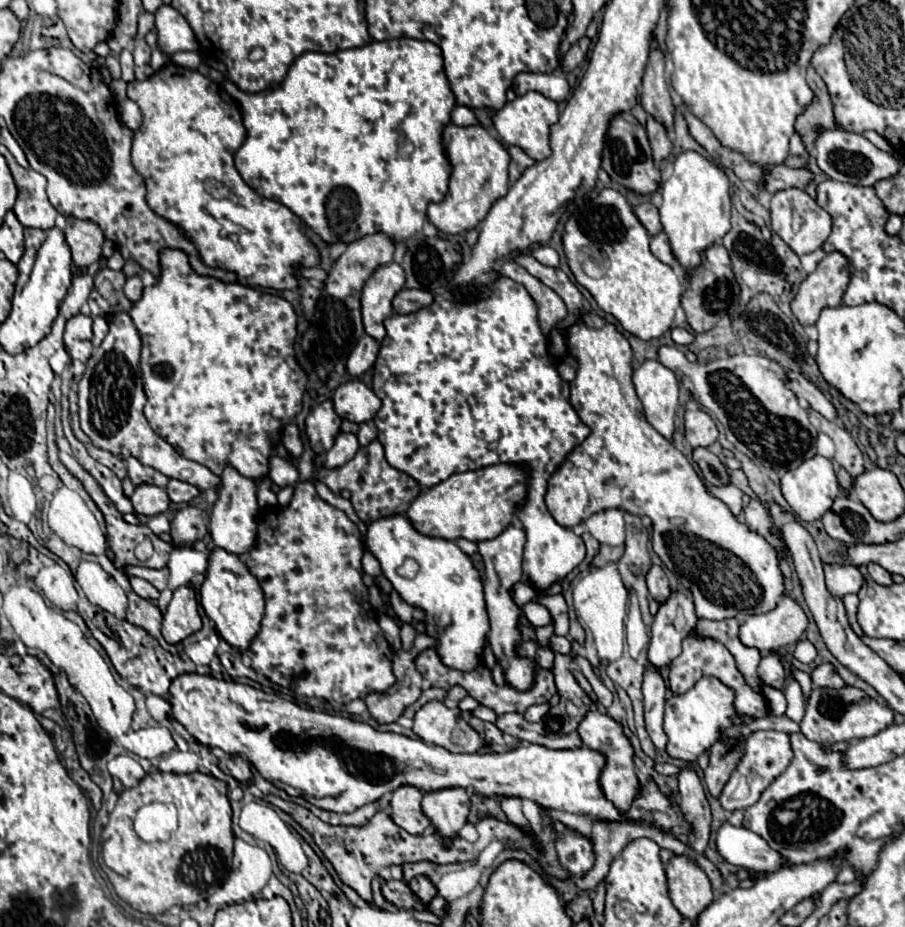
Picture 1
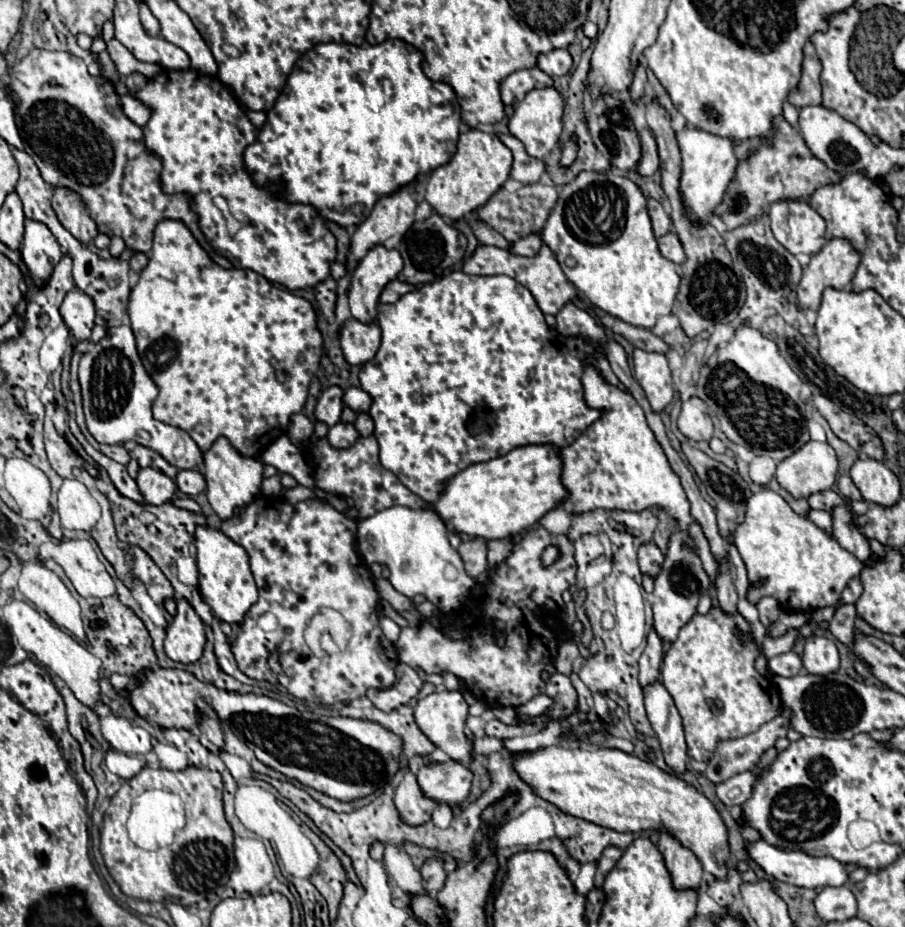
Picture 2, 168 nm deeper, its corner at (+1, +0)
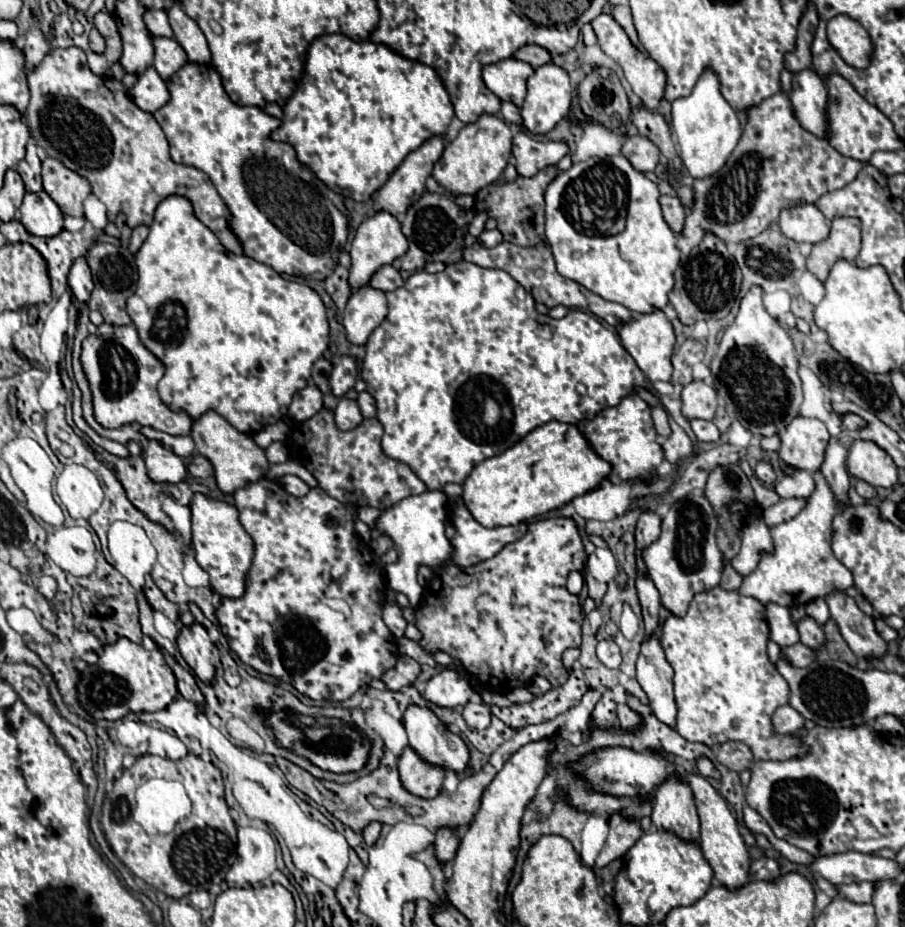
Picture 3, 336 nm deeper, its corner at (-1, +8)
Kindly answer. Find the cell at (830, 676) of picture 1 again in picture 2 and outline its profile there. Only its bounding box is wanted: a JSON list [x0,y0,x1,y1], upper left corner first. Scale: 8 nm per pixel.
[802,636,838,676]

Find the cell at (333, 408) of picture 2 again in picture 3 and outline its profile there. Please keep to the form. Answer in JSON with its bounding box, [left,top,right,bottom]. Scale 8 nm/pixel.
[330,356,356,398]

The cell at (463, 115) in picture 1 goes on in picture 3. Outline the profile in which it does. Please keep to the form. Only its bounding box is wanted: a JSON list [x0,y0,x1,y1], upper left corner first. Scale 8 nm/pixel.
[514,130,568,176]

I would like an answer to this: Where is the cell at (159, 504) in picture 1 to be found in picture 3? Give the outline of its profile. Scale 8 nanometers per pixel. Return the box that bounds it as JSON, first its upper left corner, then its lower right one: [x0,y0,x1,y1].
[144,440,186,484]

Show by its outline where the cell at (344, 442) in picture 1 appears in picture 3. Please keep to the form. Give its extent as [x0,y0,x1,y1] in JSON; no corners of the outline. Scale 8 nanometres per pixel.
[334,398,362,432]

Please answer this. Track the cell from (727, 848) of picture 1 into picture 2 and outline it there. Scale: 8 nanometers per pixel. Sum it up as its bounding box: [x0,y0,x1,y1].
[750,840,848,888]

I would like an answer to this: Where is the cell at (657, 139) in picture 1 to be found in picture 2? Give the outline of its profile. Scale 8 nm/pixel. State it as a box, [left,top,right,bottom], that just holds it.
[636,130,660,176]

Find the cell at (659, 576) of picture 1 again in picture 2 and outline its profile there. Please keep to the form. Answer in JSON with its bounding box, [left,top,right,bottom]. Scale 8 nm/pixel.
[638,542,664,578]

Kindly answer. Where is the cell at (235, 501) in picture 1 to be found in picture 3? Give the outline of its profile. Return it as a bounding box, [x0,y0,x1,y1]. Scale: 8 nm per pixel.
[192,412,270,494]

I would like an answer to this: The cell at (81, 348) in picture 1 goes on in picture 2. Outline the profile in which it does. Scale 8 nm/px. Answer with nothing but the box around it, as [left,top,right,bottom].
[60,288,94,340]

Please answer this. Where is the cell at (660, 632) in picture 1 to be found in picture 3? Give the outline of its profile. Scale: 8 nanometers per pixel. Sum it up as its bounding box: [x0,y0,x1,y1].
[642,494,722,616]

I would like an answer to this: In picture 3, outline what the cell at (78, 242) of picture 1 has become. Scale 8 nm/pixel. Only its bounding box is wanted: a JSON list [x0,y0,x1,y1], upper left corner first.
[42,158,90,218]

